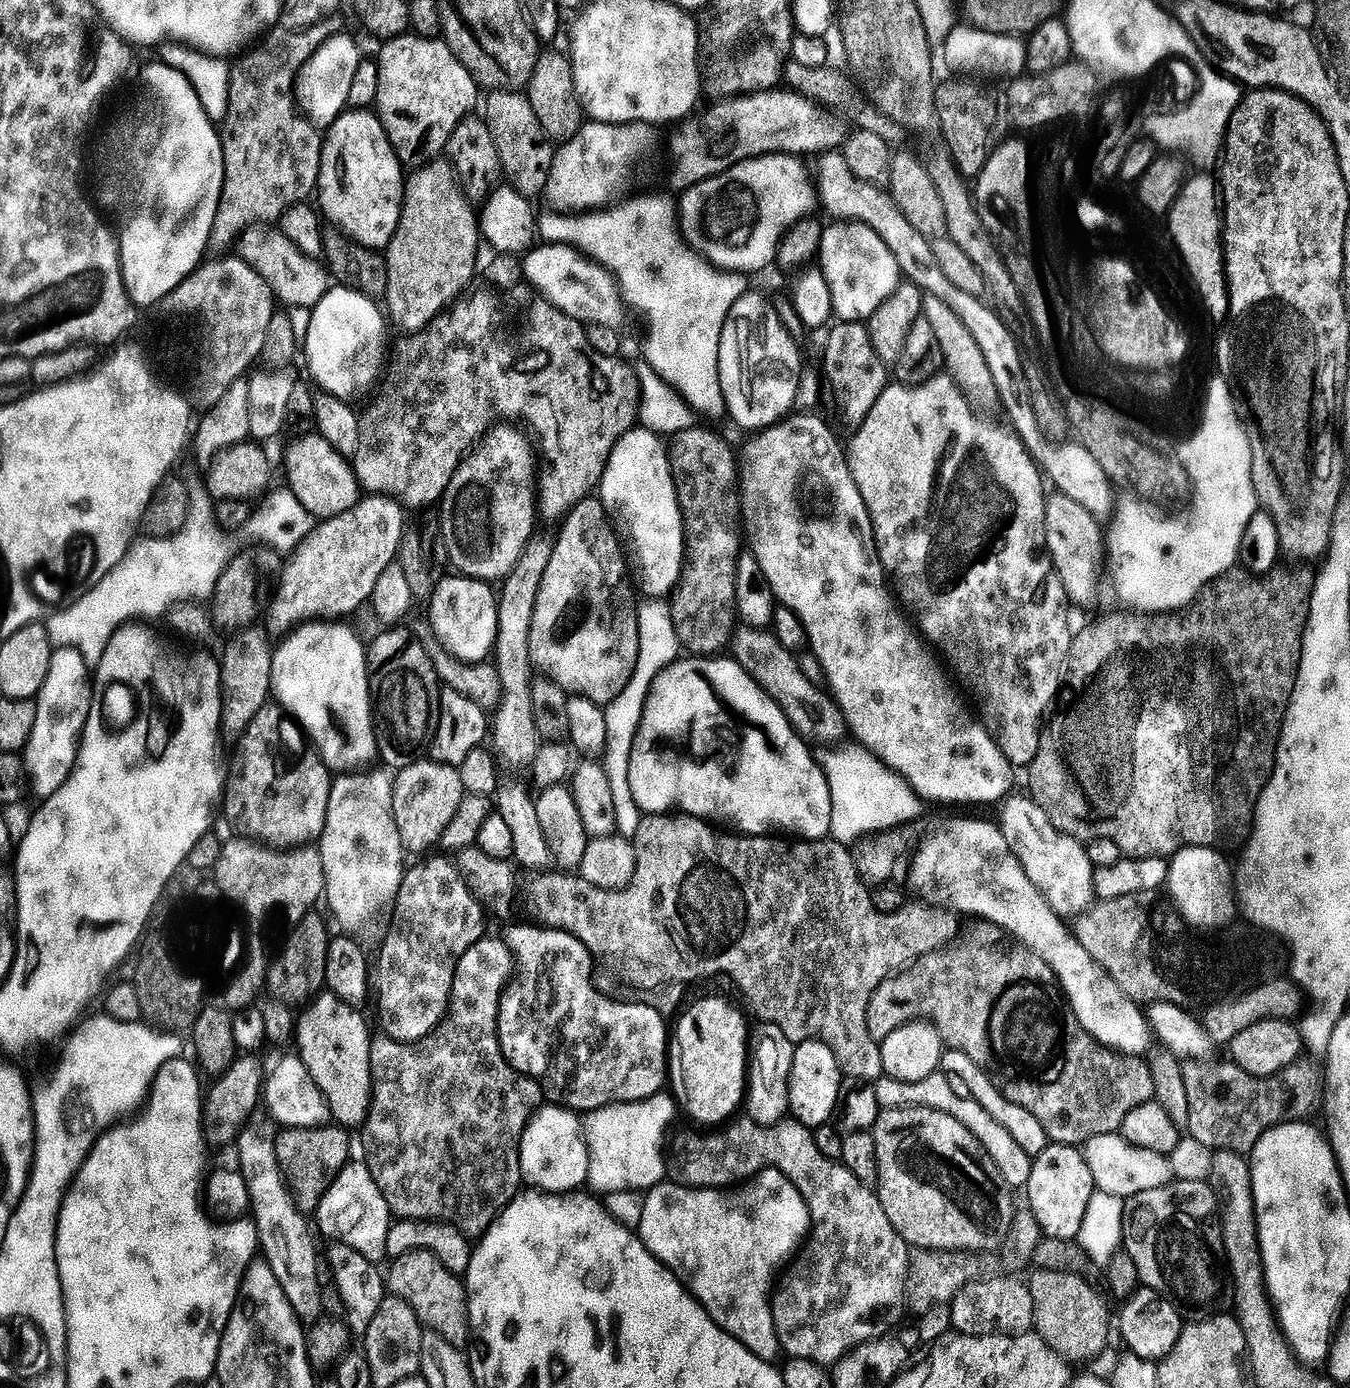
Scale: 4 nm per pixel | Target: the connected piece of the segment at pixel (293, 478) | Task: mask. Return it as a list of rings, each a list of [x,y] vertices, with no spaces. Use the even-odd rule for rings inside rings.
[[[319,434],[304,436],[288,448],[287,487],[309,517],[327,518],[346,514],[362,499],[360,482],[349,461]]]

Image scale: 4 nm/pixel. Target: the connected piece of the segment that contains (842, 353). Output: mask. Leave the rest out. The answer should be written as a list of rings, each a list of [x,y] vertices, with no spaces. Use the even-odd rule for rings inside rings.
[[[840,322],[828,336],[820,356],[820,377],[812,384],[812,397],[803,411],[826,426],[826,433],[836,443],[851,438],[889,383],[889,369],[881,363],[872,346],[868,329],[860,322]]]

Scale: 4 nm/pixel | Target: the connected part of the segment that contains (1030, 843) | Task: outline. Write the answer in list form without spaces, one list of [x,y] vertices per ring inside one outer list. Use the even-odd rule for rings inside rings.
[[[1009,795],[1001,805],[1002,810],[998,823],[1001,828],[1003,837],[1006,838],[1006,844],[1010,846],[1011,852],[1018,858],[1019,864],[1023,867],[1023,872],[1036,887],[1043,892],[1050,900],[1060,898],[1090,898],[1095,897],[1094,893],[1094,864],[1091,864],[1090,858],[1085,850],[1087,848],[1081,841],[1073,839],[1072,836],[1060,832],[1046,816],[1046,812],[1042,810],[1031,797]]]

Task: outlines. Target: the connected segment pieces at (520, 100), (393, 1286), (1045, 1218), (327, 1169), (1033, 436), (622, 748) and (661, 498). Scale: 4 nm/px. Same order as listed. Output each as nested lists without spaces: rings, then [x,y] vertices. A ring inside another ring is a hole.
[[[520,90],[514,92],[489,91],[482,100],[482,119],[490,130],[490,138],[494,140],[503,175],[505,177],[508,175],[524,191],[521,193],[528,194],[526,192],[531,189],[539,191],[545,185],[546,167],[554,164],[554,148],[552,144],[548,145],[544,141],[546,133],[540,127],[527,95]]]
[[[426,1250],[407,1252],[395,1257],[391,1263],[392,1265],[388,1268],[388,1276],[386,1272],[387,1291],[391,1295],[402,1298],[402,1302],[406,1302],[406,1306],[410,1306],[410,1310],[416,1315],[417,1321],[427,1331],[436,1332],[442,1338],[446,1338],[446,1342],[450,1342],[458,1349],[463,1349],[464,1343],[470,1340],[470,1325],[468,1322],[467,1293],[461,1277],[450,1274],[450,1270],[446,1270],[446,1266],[442,1266],[442,1262]]]
[[[1069,1144],[1048,1145],[1042,1154],[1033,1159],[1030,1178],[1025,1185],[1028,1192],[1028,1208],[1049,1238],[1075,1241],[1081,1231],[1086,1208],[1094,1196],[1096,1187],[1089,1164],[1083,1153]]]
[[[339,1126],[284,1128],[278,1132],[280,1156],[284,1156],[288,1172],[292,1172],[290,1180],[296,1180],[291,1191],[300,1212],[313,1213],[329,1182],[350,1163],[348,1155],[351,1154],[352,1148],[354,1152],[354,1140],[348,1136],[351,1136],[349,1129]]]
[[[1032,402],[1029,404],[1014,404],[1013,411],[1008,415],[1013,430],[1023,444],[1027,446],[1028,453],[1043,470],[1049,481],[1052,480],[1056,484],[1057,488],[1055,489],[1061,495],[1072,498],[1074,502],[1078,502],[1080,506],[1086,508],[1100,525],[1107,525],[1115,515],[1113,512],[1114,498],[1116,498],[1108,475],[1102,470],[1102,466],[1099,466],[1098,462],[1095,461],[1094,456],[1086,450],[1084,444],[1074,440],[1060,446],[1050,444],[1040,426],[1036,408]]]
[[[635,678],[628,680],[628,684],[615,699],[605,707],[605,722],[607,724],[607,740],[602,765],[611,788],[613,815],[619,833],[627,838],[635,835],[642,814],[634,803],[629,788],[629,758],[636,740],[637,730],[644,717],[644,706],[654,686],[655,678]]]
[[[633,427],[614,446],[598,485],[599,499],[609,509],[620,508],[624,516],[624,524],[636,544],[640,568],[644,571],[644,588],[652,598],[667,597],[667,592],[671,593],[681,583],[680,571],[686,561],[684,515],[675,489],[660,473],[661,442],[661,437],[650,429]]]

